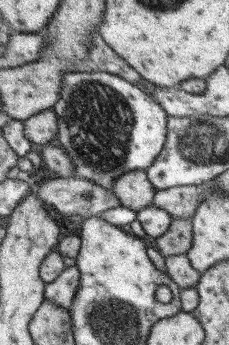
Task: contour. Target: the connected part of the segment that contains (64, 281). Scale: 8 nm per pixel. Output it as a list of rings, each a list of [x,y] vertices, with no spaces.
[[[77,265],[64,267],[52,282],[44,284],[43,297],[51,301],[53,306],[68,310],[77,284],[79,284]]]

